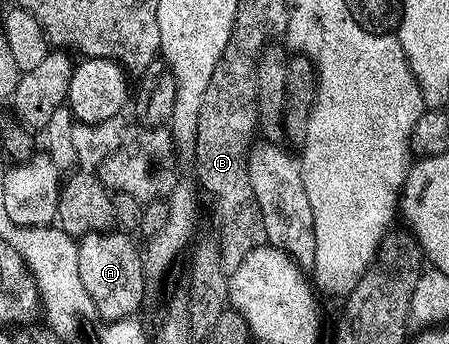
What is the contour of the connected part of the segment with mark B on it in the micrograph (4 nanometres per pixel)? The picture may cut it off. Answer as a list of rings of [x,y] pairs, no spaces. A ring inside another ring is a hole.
[[[227,49],[214,67],[214,76],[206,95],[202,95],[202,111],[196,124],[196,177],[212,196],[212,213],[220,232],[219,252],[225,266],[235,267],[251,251],[265,244],[264,224],[254,197],[248,174],[248,154],[258,137],[260,103],[256,85],[256,68],[260,55],[242,53],[242,49]]]

